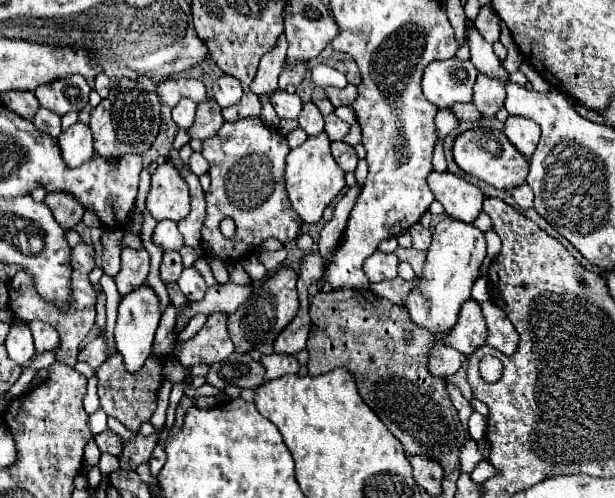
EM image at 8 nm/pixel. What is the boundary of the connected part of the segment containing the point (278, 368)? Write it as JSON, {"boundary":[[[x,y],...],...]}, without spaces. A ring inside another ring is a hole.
{"boundary":[[[273,353],[273,355],[267,355],[267,357],[261,357],[261,365],[265,367],[265,379],[263,381],[279,379],[283,375],[299,371],[299,363],[297,363],[297,359],[293,355],[287,357],[287,355]]]}

